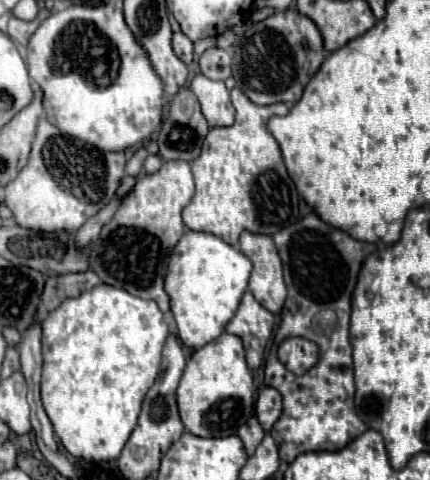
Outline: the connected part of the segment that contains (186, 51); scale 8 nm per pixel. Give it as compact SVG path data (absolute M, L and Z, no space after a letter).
M181 31L173 35L173 51L185 65L193 63L193 41L187 39L187 35L183 35Z

